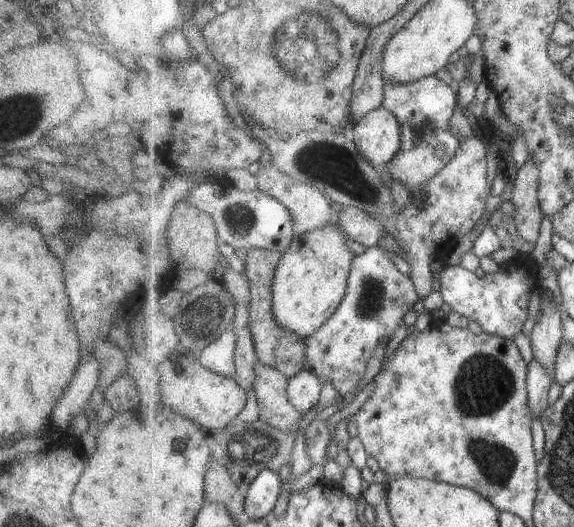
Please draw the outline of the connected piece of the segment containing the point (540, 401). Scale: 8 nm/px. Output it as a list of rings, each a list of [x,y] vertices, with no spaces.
[[[534,359],[529,365],[528,387],[530,391],[530,408],[534,416],[540,421],[540,417],[549,407],[549,389],[551,389],[553,380],[548,374],[548,370],[537,360]]]

